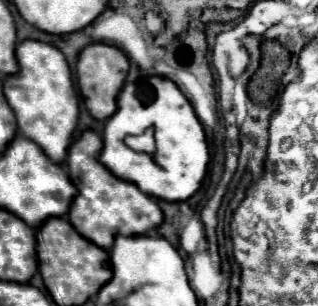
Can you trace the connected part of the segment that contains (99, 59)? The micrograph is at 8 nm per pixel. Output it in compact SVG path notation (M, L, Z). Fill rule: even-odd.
M90 43L86 49L82 49L78 59L80 61L78 61L78 67L76 67L76 75L78 75L80 95L84 97L88 113L94 119L104 121L116 111L116 95L122 89L124 77L128 73L128 57L114 45Z

